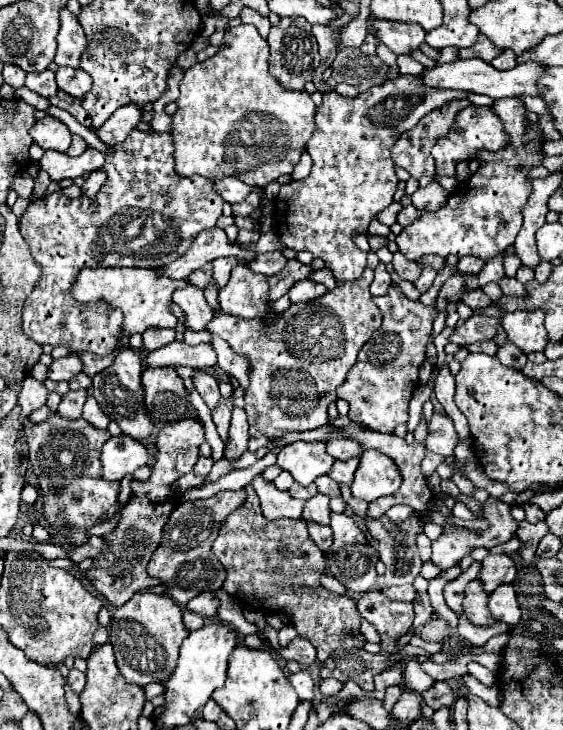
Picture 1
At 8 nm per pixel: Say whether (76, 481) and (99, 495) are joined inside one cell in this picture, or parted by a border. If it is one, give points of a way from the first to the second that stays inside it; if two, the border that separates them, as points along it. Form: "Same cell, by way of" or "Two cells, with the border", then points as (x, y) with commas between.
Same cell, by way of (89, 484)

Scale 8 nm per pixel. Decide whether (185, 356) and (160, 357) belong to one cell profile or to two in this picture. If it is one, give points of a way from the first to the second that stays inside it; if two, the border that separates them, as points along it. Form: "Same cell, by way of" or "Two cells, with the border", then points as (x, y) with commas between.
Same cell, by way of (173, 355)

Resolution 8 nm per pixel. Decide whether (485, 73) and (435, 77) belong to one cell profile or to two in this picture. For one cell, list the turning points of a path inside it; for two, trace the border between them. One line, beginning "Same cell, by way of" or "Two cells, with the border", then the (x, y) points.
Same cell, by way of (471, 69)

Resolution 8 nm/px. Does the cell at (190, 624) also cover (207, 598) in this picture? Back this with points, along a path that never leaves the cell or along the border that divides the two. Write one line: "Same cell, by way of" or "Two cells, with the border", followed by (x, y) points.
Two cells, with the border (183, 610), (194, 612), (195, 614), (200, 614), (203, 618), (206, 618), (208, 621)

